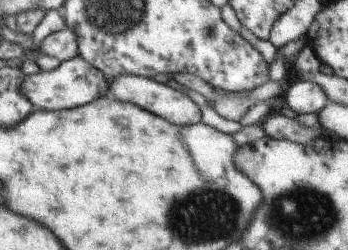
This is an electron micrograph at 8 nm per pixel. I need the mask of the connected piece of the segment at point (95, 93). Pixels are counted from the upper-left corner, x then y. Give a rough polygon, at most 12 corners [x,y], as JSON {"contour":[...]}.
{"contour":[[78,55],[20,85],[33,109],[57,111],[108,96],[108,80]]}

